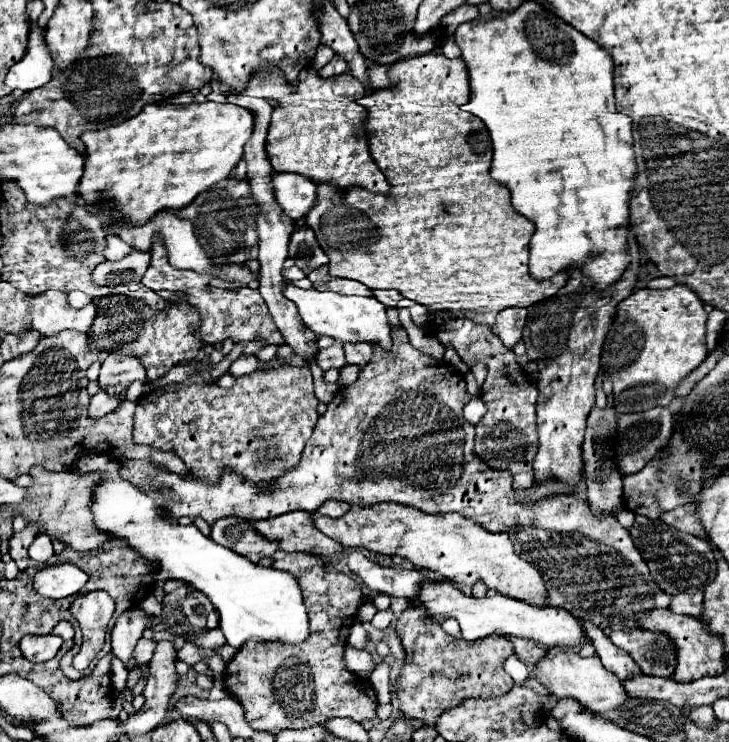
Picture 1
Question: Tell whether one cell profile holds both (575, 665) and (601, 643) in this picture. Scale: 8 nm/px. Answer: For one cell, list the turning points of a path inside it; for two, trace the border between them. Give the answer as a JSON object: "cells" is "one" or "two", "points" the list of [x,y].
{"cells":"two","points":[[596,656],[600,658],[600,661],[604,664],[604,667],[608,671],[611,671],[614,675],[617,675],[617,678],[620,678],[622,680]]}

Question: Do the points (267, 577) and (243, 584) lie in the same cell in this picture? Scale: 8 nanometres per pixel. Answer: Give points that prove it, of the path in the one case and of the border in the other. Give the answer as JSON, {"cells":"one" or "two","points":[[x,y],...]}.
{"cells":"one","points":[[255,584]]}

